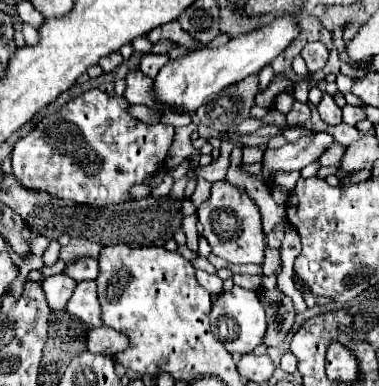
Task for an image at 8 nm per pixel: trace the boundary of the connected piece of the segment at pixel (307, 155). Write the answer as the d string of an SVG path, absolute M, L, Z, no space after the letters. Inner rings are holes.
M316 133L314 137L302 137L296 143L286 143L280 149L266 149L264 159L262 159L262 171L256 175L260 177L266 187L270 189L272 199L278 205L284 205L288 195L284 195L276 185L274 185L274 175L278 171L294 171L294 169L302 169L314 161L318 161L318 157L326 151L326 147L332 143L332 135L330 133Z

